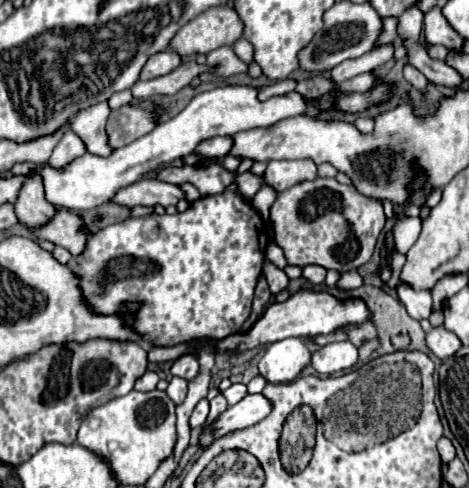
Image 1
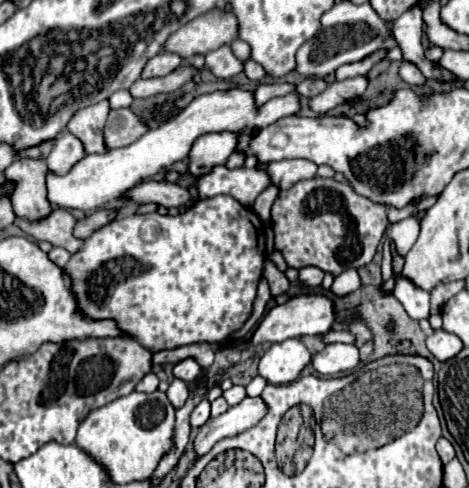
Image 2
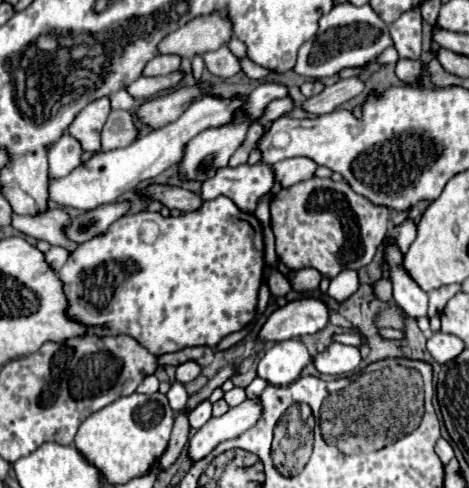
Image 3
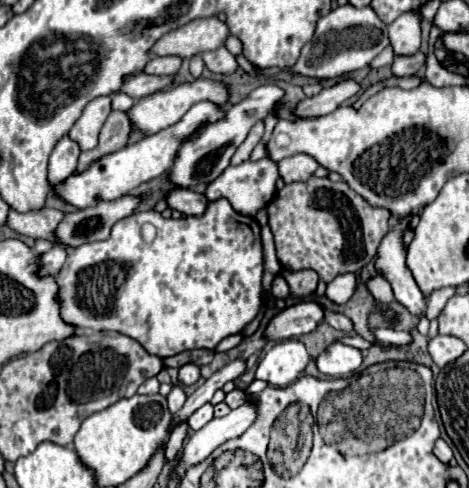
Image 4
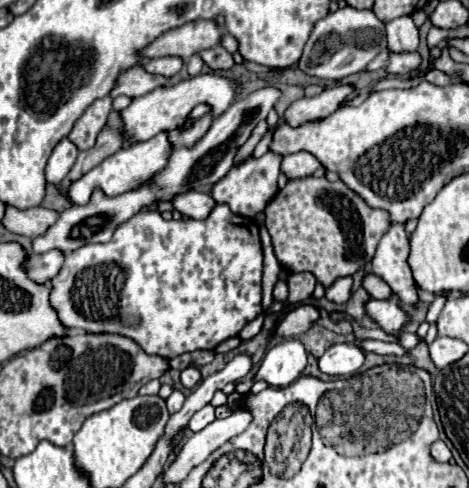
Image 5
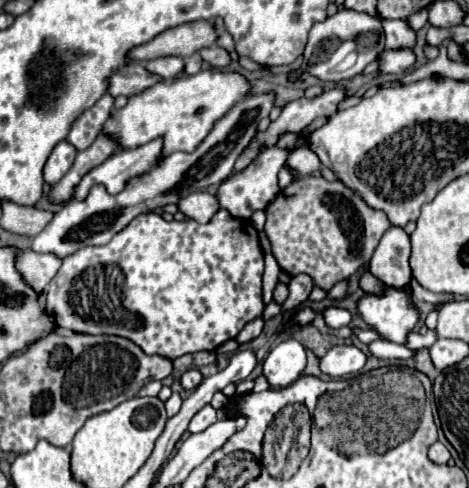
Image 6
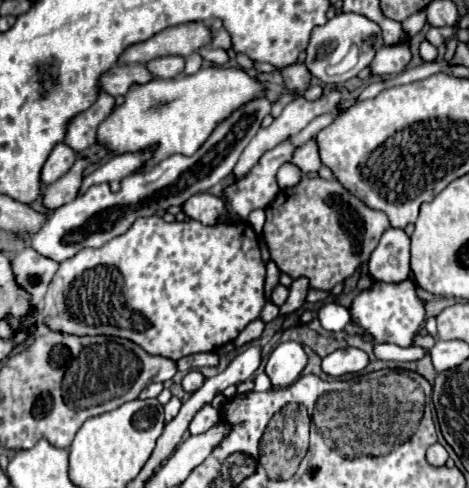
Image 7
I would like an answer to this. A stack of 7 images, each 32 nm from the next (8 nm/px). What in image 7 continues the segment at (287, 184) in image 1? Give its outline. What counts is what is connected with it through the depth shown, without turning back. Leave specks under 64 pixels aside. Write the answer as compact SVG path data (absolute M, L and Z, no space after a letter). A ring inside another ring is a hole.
M310 140L308 144L300 146L294 156L292 156L292 164L296 164L302 174L308 174L308 172L314 172L322 166L320 162L320 154L318 154L318 146L316 146L316 140Z

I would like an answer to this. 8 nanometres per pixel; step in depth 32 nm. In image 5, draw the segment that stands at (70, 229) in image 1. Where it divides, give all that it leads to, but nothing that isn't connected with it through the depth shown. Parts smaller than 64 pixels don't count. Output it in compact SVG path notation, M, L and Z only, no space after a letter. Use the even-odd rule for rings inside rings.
M6 204L2 226L14 234L36 238L36 236L40 236L40 232L44 232L44 228L48 228L48 224L52 224L52 220L56 220L54 210L46 210L46 208L38 208L38 206L20 210L16 206Z

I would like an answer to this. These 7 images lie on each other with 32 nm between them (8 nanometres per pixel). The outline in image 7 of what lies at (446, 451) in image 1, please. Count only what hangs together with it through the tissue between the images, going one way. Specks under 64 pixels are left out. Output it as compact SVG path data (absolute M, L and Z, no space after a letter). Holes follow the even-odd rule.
M436 442L436 444L432 444L432 446L428 448L428 452L426 452L426 460L428 460L430 466L444 466L446 460L448 460L448 452L444 450L442 444Z

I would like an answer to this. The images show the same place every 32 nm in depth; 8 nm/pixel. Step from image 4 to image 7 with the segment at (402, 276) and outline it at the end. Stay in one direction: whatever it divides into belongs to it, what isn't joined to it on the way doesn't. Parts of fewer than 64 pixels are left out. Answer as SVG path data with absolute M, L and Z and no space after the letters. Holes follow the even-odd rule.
M388 228L368 260L368 270L376 280L400 282L410 276L410 238L404 230Z

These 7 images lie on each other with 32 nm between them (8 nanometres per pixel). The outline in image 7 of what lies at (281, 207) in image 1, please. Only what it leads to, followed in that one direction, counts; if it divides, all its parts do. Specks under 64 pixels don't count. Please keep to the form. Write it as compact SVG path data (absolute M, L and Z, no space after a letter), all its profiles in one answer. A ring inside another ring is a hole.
M304 176L302 182L294 188L282 190L276 200L266 208L266 224L264 224L264 240L270 250L274 264L280 274L288 274L292 280L308 278L312 290L330 292L334 284L344 282L348 276L356 272L358 266L368 262L372 248L376 248L380 236L390 228L388 216L384 212L368 208L362 200L352 196L338 180L322 180Z

